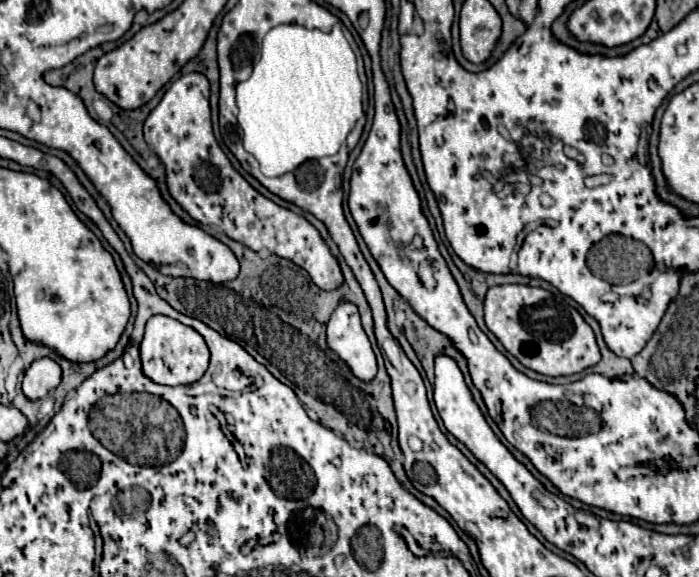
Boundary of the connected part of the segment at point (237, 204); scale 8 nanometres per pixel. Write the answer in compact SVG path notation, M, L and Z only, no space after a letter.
M190 72L178 78L164 94L160 104L144 120L144 140L154 148L166 170L170 196L200 224L222 226L228 238L242 242L250 250L262 248L276 256L288 258L308 270L310 278L322 290L340 286L342 272L338 260L320 238L318 230L302 216L274 204L254 190L230 164L228 156L218 146L210 122L210 84L200 72Z

